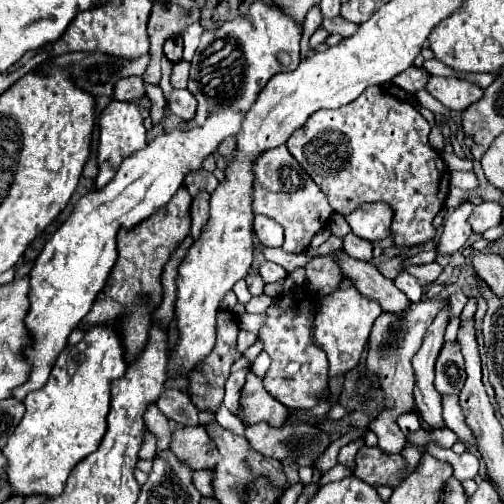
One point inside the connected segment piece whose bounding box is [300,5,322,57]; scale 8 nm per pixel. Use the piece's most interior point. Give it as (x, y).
(313, 19)

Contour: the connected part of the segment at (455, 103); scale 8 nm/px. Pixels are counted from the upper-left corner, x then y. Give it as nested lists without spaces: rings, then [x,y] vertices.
[[[432,77],[426,89],[446,109],[456,113],[462,113],[464,109],[468,109],[468,105],[476,103],[484,95],[484,91],[476,83],[458,77]]]

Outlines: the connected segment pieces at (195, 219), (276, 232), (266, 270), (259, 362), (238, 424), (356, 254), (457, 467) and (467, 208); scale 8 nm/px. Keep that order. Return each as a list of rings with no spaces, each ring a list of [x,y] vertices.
[[[200,191],[194,201],[192,201],[192,209],[190,209],[190,215],[192,215],[192,229],[190,229],[190,237],[196,239],[200,237],[204,225],[208,223],[208,193],[206,191]]]
[[[256,215],[254,217],[254,231],[258,233],[260,241],[266,247],[280,247],[284,241],[284,229],[280,229],[280,225],[276,225],[276,221],[272,221],[270,217]]]
[[[270,261],[262,263],[258,273],[262,275],[262,279],[264,279],[266,283],[276,283],[276,281],[280,281],[280,279],[286,279],[286,277],[288,277],[288,271],[284,271],[280,265],[270,263]]]
[[[262,351],[255,359],[254,364],[252,365],[252,370],[256,375],[263,378],[266,371],[270,366],[271,360],[268,354],[265,351]]]
[[[222,404],[215,414],[216,421],[234,434],[244,436],[246,426]]]
[[[348,233],[344,237],[344,251],[360,261],[372,261],[372,243],[356,237],[354,233]]]
[[[430,445],[426,447],[428,453],[432,455],[440,455],[442,459],[446,459],[452,467],[454,467],[454,477],[458,481],[466,481],[466,479],[474,479],[478,475],[478,457],[472,455],[472,453],[462,453],[462,455],[456,455],[452,449],[440,449],[436,445]]]
[[[466,201],[448,215],[442,237],[438,241],[438,253],[456,253],[464,247],[466,239],[472,235],[472,229],[468,229],[468,217],[472,215],[472,209],[474,203]]]

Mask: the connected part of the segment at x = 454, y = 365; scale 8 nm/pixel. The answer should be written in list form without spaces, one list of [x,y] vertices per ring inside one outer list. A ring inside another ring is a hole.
[[[446,341],[436,361],[434,387],[440,395],[458,395],[464,385],[464,377],[466,369],[464,369],[464,357],[460,353],[460,343]]]

